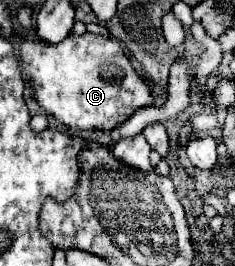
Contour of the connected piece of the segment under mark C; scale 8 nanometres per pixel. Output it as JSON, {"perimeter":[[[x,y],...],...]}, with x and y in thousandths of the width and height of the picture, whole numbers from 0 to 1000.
{"perimeter":[[[362,120],[353,135],[294,128],[251,165],[81,150],[72,180],[149,376],[285,481],[472,496],[583,406],[651,398],[660,383],[643,331],[566,263],[515,165],[481,143]]]}

